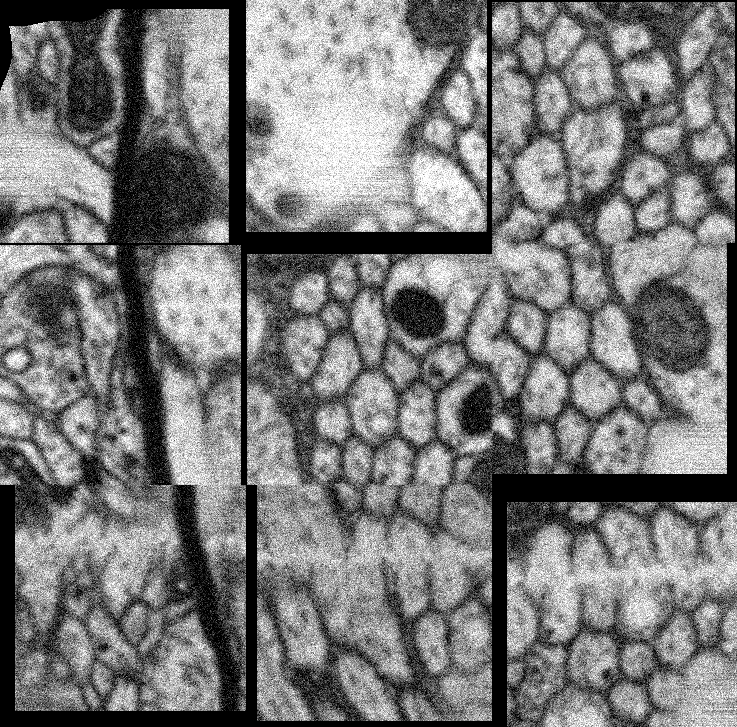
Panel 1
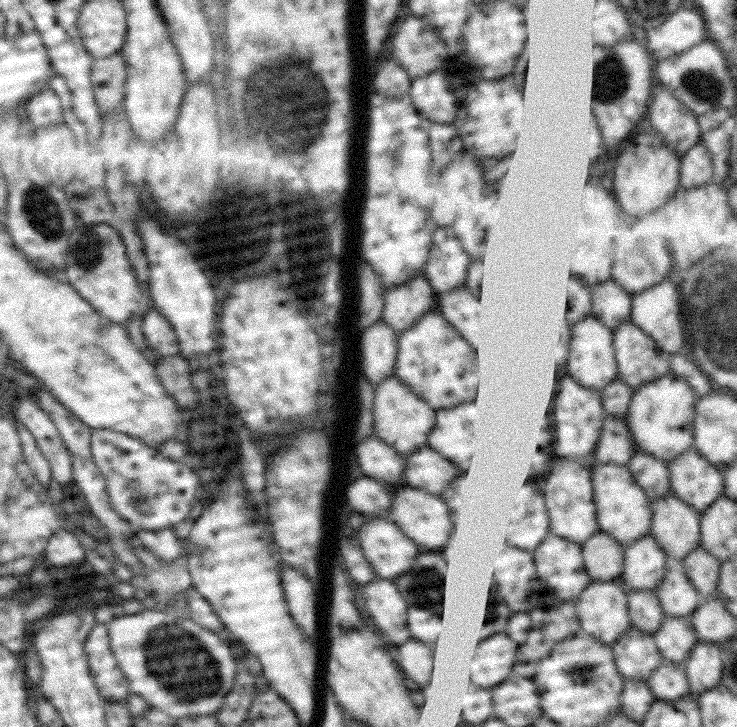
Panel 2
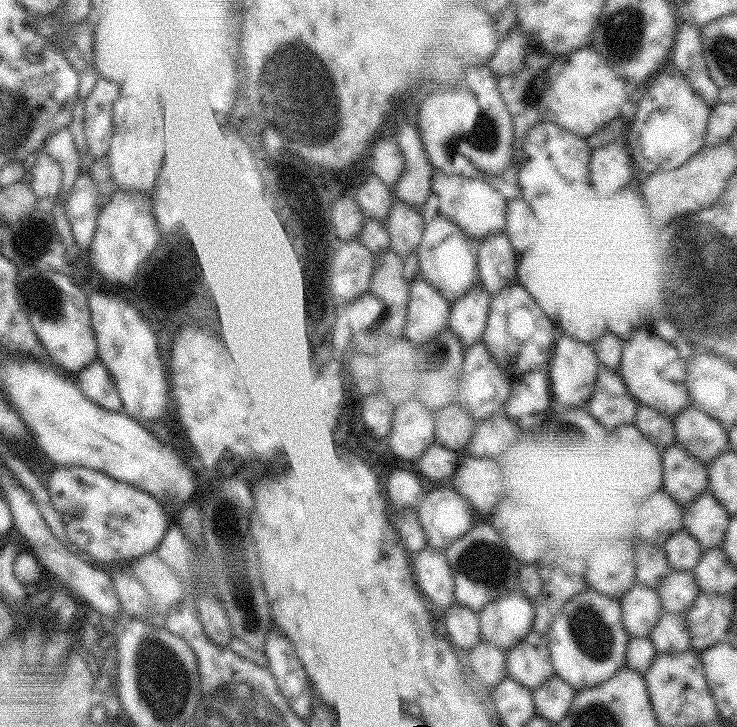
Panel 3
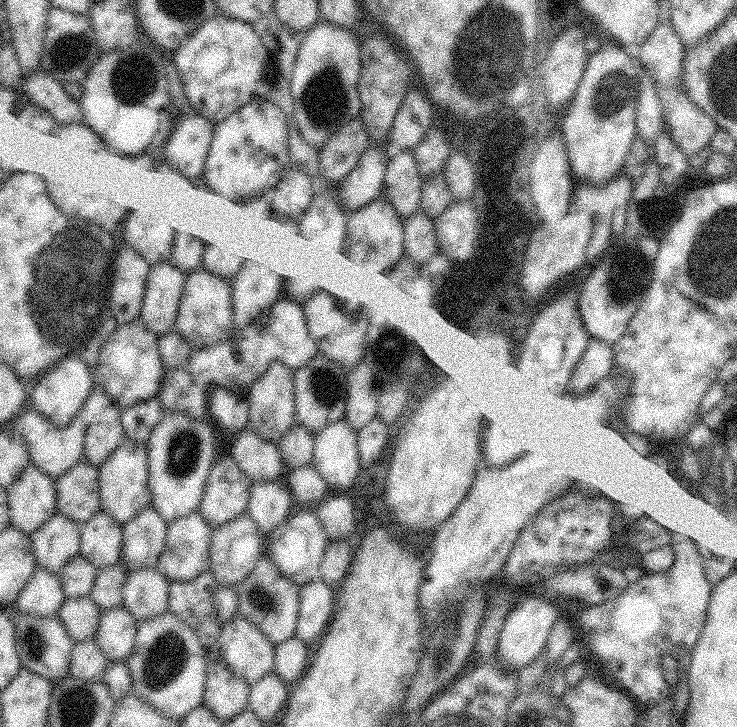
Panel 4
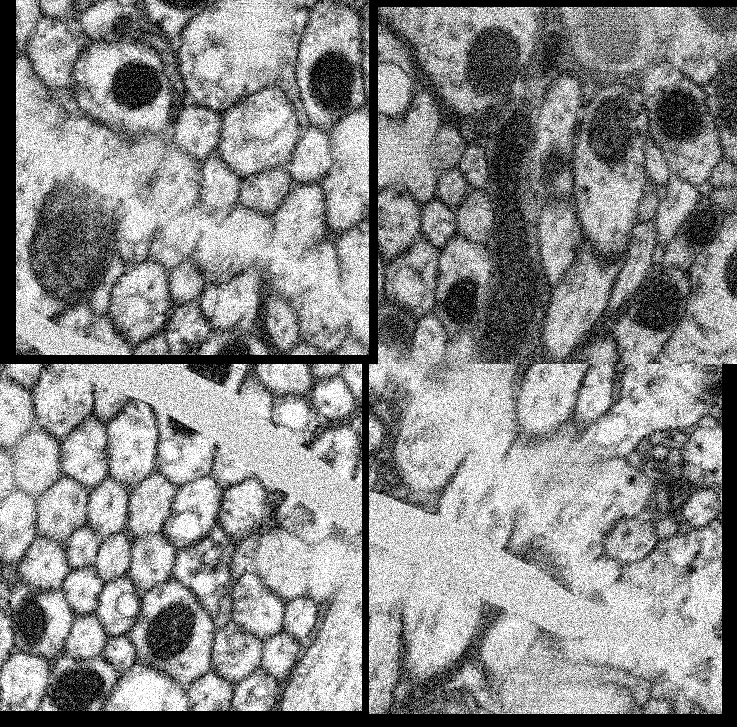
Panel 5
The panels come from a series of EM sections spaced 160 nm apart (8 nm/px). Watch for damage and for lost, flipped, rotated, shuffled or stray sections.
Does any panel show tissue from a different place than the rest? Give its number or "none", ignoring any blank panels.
none

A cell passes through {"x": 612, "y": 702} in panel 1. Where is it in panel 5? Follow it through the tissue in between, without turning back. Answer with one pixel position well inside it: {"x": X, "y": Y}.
{"x": 117, "y": 609}

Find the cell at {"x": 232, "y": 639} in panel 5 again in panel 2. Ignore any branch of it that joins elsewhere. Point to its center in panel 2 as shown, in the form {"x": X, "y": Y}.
{"x": 515, "y": 703}

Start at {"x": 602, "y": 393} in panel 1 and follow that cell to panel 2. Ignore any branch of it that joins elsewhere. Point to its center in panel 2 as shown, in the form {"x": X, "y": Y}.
{"x": 634, "y": 350}

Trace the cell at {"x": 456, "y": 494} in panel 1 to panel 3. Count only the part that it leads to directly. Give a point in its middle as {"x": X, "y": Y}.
{"x": 492, "y": 438}

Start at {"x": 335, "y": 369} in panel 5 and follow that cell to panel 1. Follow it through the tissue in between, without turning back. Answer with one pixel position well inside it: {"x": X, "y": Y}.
{"x": 419, "y": 496}

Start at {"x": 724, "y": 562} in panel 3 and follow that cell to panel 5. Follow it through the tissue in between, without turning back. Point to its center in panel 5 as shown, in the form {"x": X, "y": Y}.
{"x": 45, "y": 565}

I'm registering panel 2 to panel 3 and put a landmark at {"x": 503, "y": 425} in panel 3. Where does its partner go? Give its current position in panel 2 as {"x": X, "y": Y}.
{"x": 428, "y": 440}

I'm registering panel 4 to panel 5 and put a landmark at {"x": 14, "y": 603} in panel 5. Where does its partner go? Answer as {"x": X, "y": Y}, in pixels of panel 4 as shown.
{"x": 22, "y": 612}

